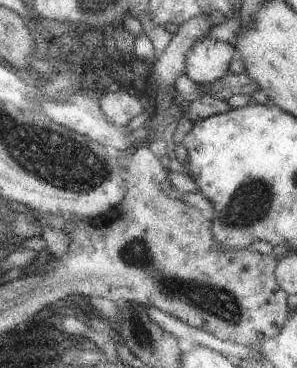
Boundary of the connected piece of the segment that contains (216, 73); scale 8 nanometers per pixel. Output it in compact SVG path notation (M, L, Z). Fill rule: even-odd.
M205 37L191 45L185 55L185 71L191 81L199 85L211 83L229 72L233 48L229 42Z

